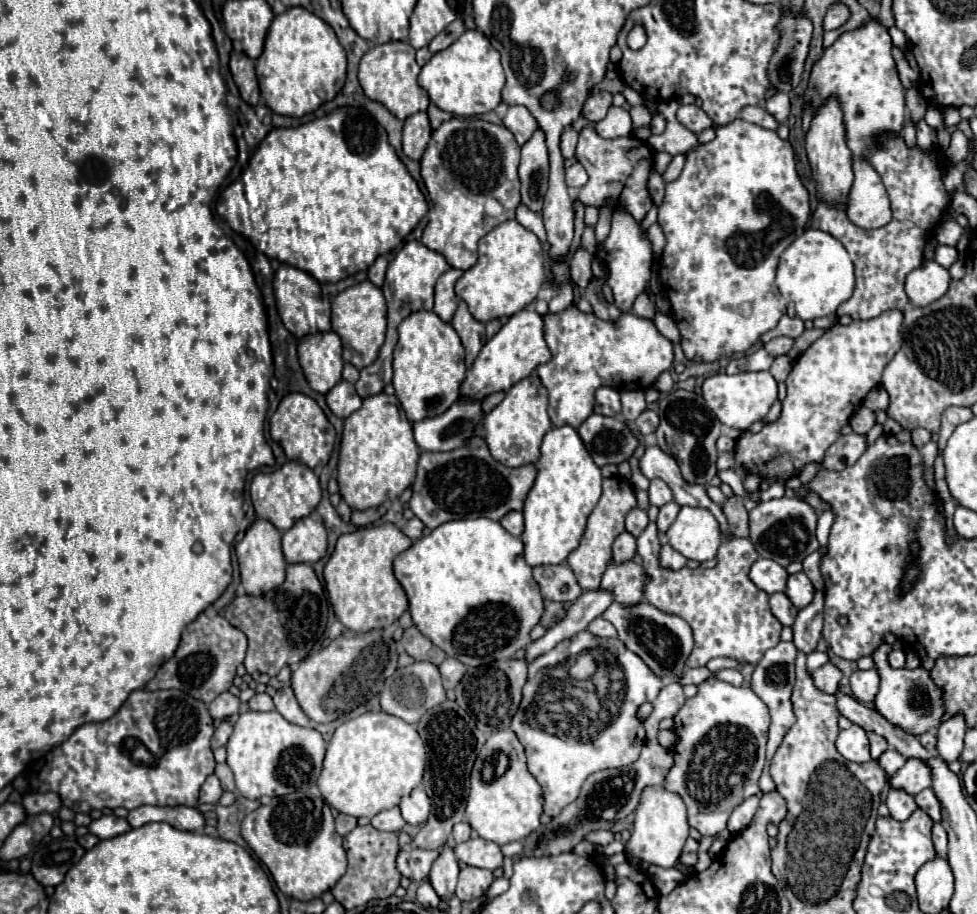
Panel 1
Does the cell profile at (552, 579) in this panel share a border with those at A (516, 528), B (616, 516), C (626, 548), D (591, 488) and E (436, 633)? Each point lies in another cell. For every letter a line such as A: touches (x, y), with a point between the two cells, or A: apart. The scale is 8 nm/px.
A: apart
B: touches (574, 575)
C: apart
D: touches (548, 564)
E: touches (537, 584)

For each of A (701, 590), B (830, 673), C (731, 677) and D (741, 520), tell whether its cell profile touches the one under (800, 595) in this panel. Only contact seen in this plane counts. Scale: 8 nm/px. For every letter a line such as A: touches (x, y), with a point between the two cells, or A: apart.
A: apart
B: apart
C: apart
D: apart

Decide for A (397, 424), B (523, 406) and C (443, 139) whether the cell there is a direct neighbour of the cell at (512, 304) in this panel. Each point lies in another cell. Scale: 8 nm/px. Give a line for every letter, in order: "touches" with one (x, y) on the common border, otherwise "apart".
A: apart
B: apart
C: touches (485, 235)

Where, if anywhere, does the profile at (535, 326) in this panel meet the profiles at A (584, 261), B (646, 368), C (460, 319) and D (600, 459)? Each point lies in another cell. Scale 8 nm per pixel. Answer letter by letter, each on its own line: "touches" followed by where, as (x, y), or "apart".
A: apart
B: touches (546, 345)
C: touches (477, 355)
D: apart

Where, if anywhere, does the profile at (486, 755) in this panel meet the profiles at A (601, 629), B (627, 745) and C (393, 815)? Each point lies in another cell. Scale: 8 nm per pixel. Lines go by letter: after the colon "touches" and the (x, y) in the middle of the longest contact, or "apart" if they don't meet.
A: apart
B: touches (528, 768)
C: apart

